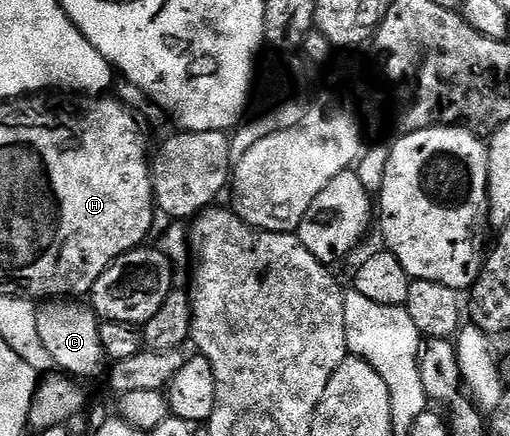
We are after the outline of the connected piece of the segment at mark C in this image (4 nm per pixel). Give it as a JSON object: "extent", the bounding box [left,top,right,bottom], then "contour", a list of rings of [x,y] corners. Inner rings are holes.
{"extent":[36,297,104,377],"contour":[[[55,297],[38,307],[36,329],[40,329],[40,341],[52,357],[54,367],[71,377],[98,375],[104,364],[102,328],[100,320],[89,306],[70,297]]]}

